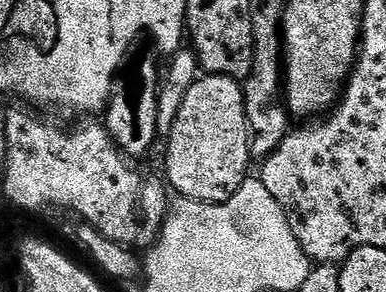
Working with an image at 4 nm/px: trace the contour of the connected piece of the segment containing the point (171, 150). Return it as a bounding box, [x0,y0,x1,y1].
[165,73,253,202]

